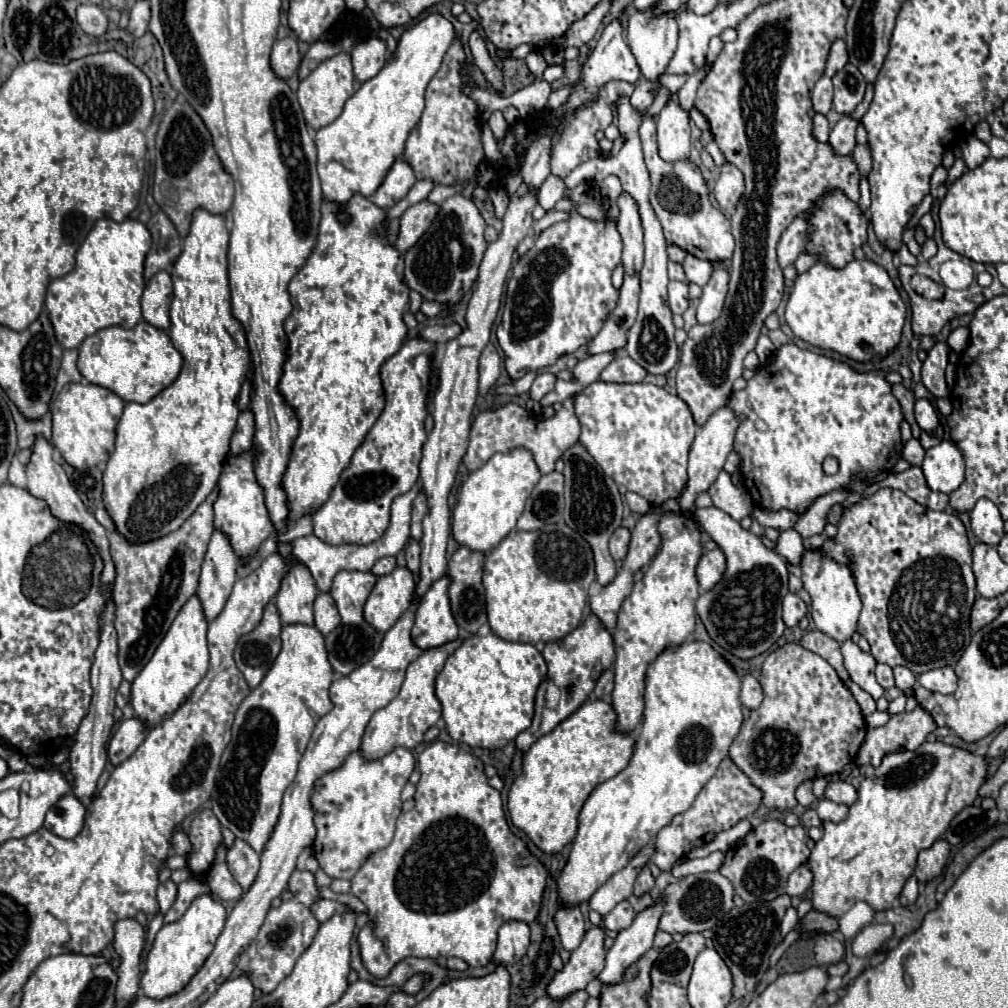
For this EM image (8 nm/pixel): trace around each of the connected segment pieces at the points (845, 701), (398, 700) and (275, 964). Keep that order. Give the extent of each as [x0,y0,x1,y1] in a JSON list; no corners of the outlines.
[[730,644,866,810],[360,640,460,760],[228,870,322,994]]

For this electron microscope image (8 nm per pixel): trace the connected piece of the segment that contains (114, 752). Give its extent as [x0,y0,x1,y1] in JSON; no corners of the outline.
[108,718,146,766]

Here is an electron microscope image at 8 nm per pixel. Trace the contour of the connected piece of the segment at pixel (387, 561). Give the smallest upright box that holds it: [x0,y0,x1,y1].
[372,558,396,576]

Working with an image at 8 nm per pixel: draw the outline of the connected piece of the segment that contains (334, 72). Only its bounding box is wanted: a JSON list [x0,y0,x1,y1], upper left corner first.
[298,52,354,130]

